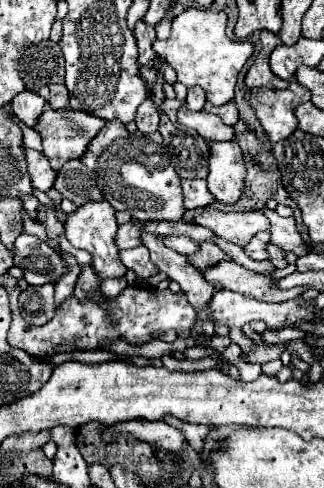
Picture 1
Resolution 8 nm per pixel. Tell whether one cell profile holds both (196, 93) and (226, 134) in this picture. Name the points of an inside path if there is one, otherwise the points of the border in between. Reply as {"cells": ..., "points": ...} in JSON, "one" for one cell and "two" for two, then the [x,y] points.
{"cells":"two","points":[[184,103],[188,106],[188,109],[191,109],[192,111],[201,111],[204,108]]}

